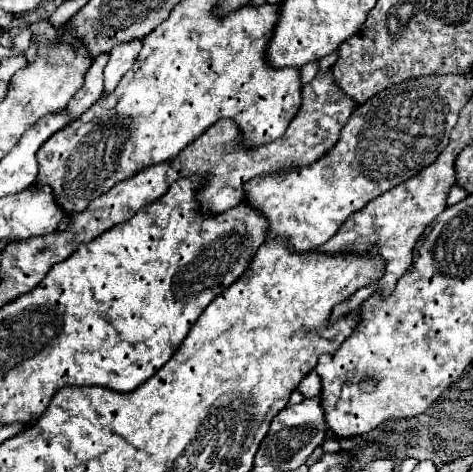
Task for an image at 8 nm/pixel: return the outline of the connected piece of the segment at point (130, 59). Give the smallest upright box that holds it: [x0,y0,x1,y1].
[102,39,142,97]

